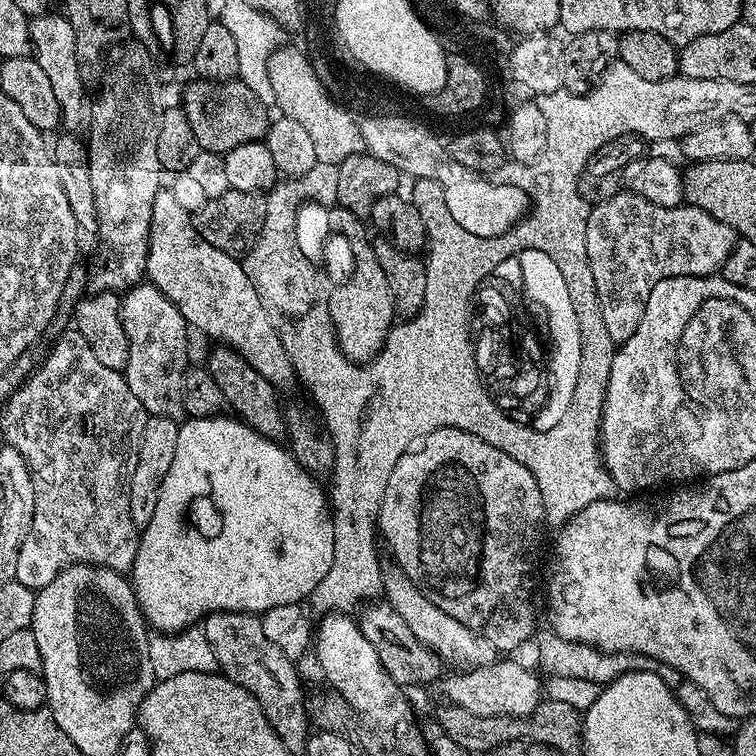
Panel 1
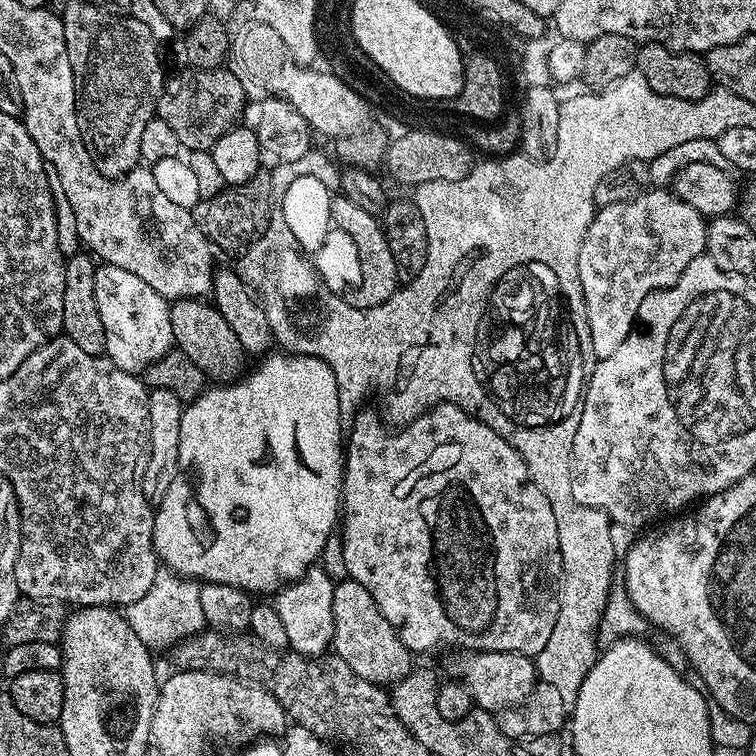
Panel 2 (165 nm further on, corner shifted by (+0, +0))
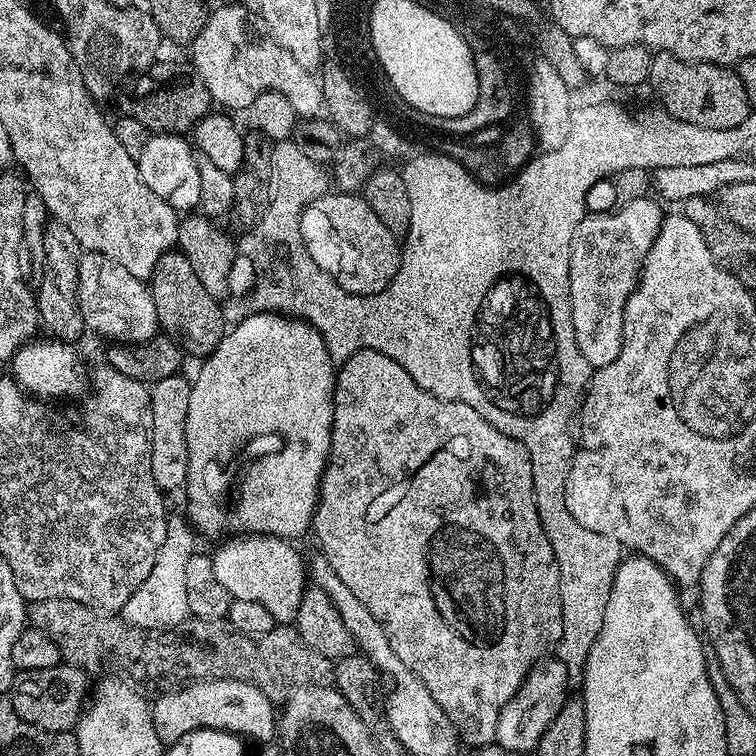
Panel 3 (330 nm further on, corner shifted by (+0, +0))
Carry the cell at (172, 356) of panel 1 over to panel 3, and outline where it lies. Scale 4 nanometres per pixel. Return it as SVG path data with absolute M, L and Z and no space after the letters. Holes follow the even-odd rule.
M84 252L78 266L78 302L87 331L105 336L117 344L141 344L160 332L158 310L154 310L151 287L134 278L118 262L110 262L106 254Z

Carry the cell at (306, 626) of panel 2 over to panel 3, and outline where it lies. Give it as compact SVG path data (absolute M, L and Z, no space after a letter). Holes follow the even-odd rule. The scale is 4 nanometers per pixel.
M245 535L243 538L228 538L211 553L214 576L231 594L233 600L246 602L262 602L270 614L274 614L277 625L288 626L295 621L298 606L302 604L302 594L306 587L306 564L300 561L300 556L291 548L289 541L282 536Z

